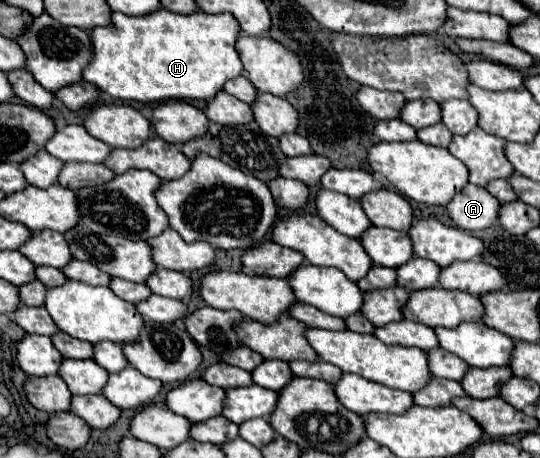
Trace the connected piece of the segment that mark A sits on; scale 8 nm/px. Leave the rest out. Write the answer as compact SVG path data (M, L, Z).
M467 184L447 204L447 212L451 220L461 230L467 230L467 232L485 230L491 224L495 224L499 218L499 208L501 208L501 202L495 200L495 196L491 196L485 188L475 184Z

